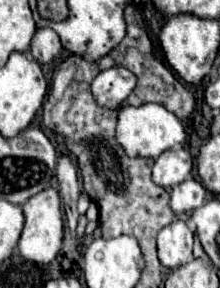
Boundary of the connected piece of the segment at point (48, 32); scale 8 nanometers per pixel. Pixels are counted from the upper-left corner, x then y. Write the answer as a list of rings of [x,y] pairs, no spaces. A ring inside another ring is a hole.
[[[50,27],[38,29],[30,43],[30,55],[40,63],[54,63],[56,59],[60,59],[62,43],[58,35]]]

